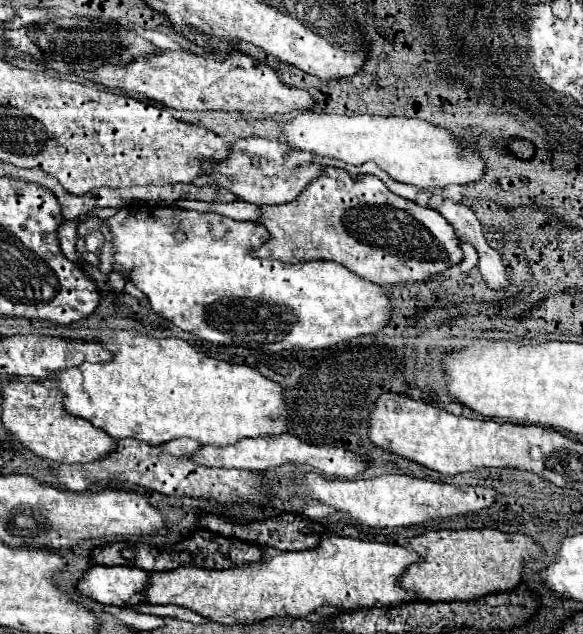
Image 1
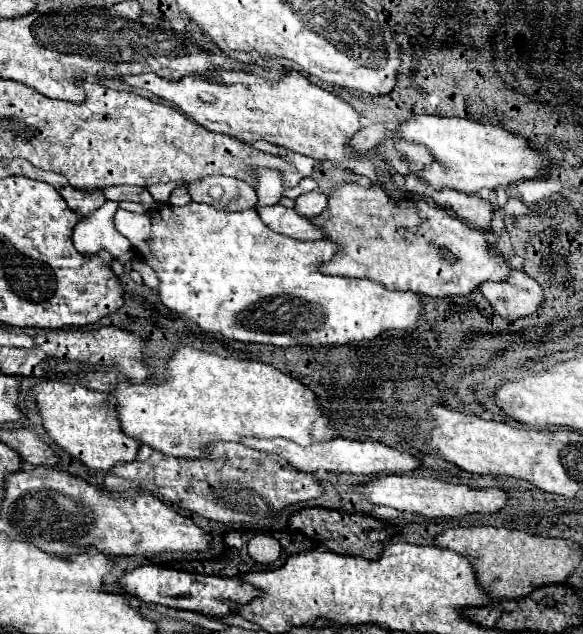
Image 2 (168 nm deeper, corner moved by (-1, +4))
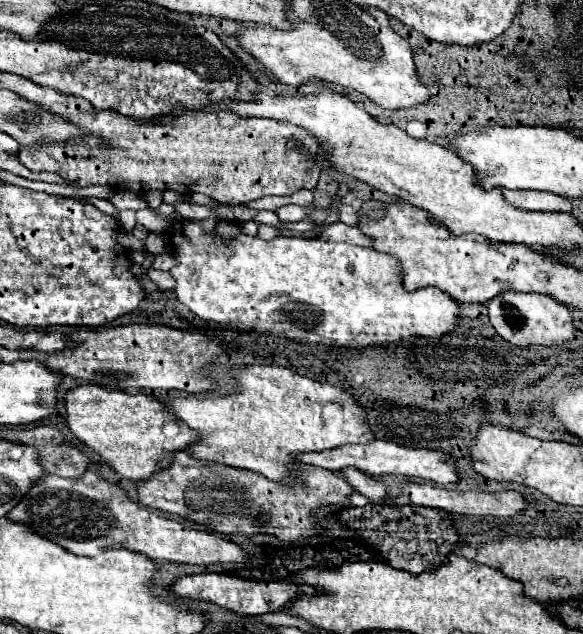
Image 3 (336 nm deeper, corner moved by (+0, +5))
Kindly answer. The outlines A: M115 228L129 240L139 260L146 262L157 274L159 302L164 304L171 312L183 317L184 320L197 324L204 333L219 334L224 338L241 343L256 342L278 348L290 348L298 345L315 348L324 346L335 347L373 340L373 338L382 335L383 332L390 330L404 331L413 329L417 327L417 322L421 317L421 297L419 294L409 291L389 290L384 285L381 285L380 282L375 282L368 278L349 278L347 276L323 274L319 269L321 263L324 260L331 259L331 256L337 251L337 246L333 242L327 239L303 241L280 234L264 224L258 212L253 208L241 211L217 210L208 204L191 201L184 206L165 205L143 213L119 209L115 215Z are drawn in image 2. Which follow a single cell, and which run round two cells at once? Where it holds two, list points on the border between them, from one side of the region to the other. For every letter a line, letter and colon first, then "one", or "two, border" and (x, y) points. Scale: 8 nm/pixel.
A: one

